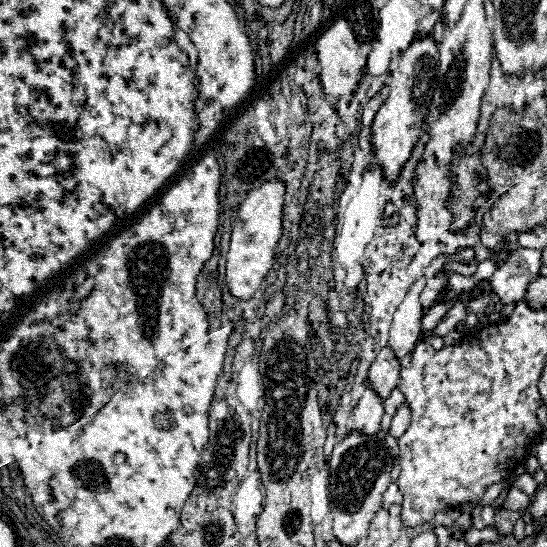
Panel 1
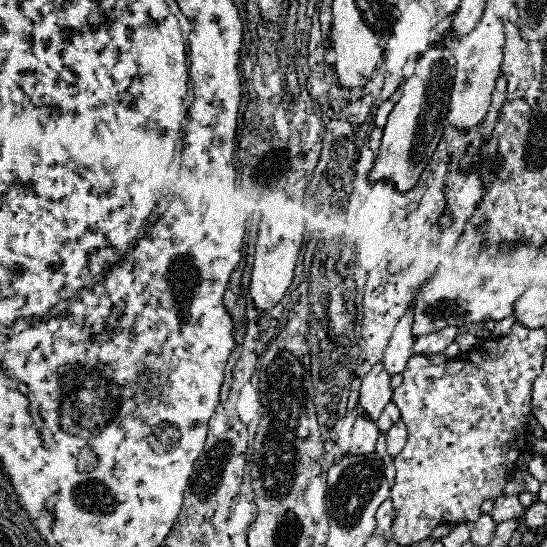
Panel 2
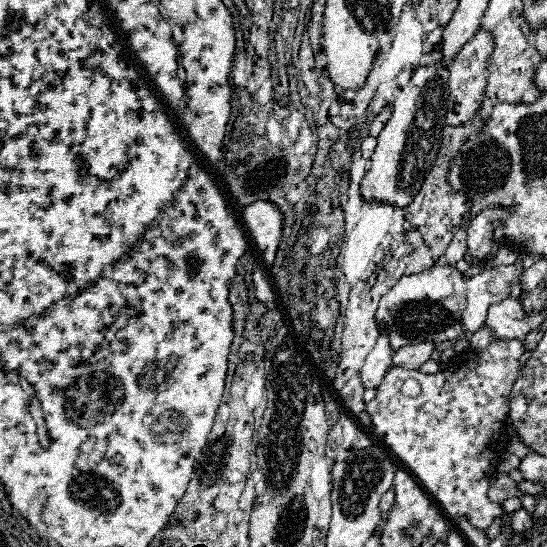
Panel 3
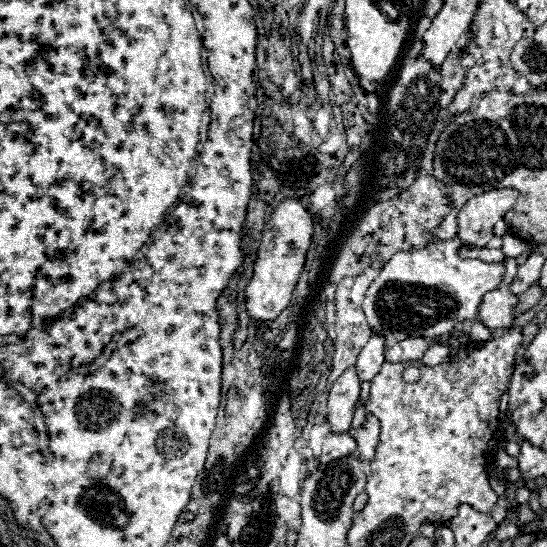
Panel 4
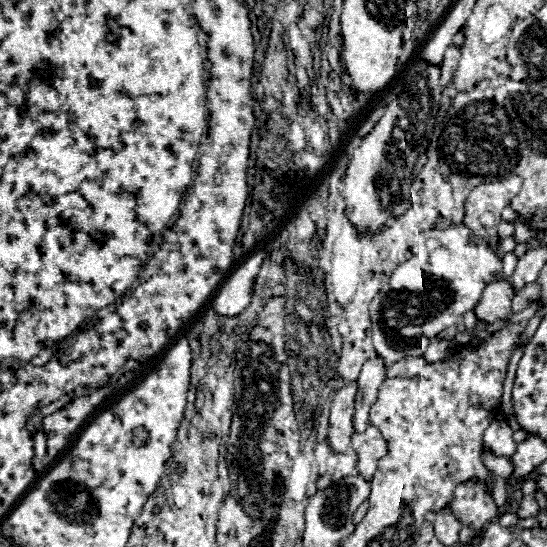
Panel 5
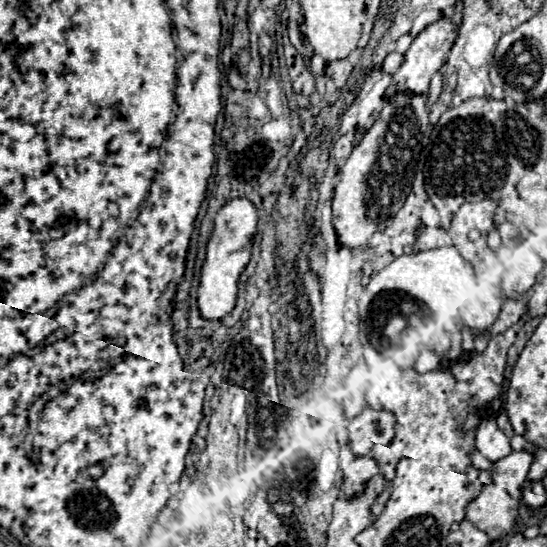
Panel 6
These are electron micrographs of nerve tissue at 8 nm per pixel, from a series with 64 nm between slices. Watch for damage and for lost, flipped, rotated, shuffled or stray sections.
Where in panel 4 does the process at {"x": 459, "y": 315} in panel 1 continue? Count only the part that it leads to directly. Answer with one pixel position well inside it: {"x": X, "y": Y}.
{"x": 411, "y": 350}

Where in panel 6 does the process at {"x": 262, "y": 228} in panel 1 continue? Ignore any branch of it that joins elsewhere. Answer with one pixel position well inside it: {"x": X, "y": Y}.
{"x": 229, "y": 250}

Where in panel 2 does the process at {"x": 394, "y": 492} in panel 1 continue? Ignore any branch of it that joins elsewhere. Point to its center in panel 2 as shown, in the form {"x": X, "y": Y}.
{"x": 385, "y": 515}

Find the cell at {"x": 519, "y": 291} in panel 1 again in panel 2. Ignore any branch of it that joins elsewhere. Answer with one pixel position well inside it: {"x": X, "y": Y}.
{"x": 443, "y": 300}

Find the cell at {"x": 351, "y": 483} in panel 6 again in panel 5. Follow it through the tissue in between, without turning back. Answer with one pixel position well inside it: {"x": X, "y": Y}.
{"x": 338, "y": 467}

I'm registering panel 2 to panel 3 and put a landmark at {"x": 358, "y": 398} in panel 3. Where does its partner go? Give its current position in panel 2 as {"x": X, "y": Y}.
{"x": 378, "y": 390}

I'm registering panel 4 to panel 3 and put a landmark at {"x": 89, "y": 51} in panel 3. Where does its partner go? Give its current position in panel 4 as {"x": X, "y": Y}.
{"x": 77, "y": 65}

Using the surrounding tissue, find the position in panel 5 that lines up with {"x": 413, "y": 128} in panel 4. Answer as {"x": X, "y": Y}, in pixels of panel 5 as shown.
{"x": 419, "y": 114}

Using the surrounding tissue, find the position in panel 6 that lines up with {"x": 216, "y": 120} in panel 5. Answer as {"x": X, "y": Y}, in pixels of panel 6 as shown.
{"x": 185, "y": 102}

